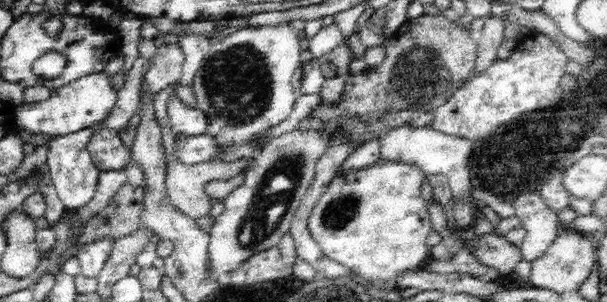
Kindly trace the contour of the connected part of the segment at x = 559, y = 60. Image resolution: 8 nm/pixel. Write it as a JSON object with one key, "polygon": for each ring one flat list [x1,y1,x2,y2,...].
{"polygon":[[524,32,508,60,494,62,482,75,460,87,445,105,433,111,435,119,428,127,474,142,528,113,557,107,565,95,561,81,568,77,568,62,550,36]]}

